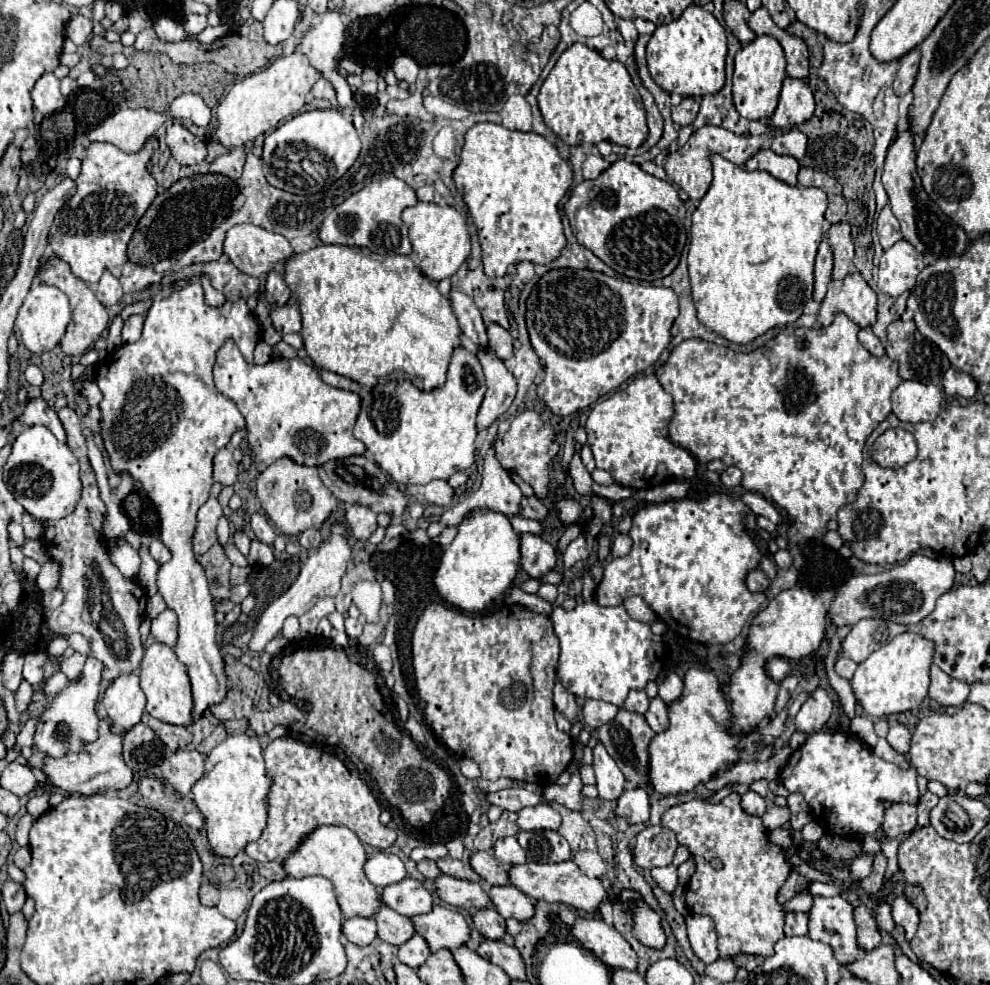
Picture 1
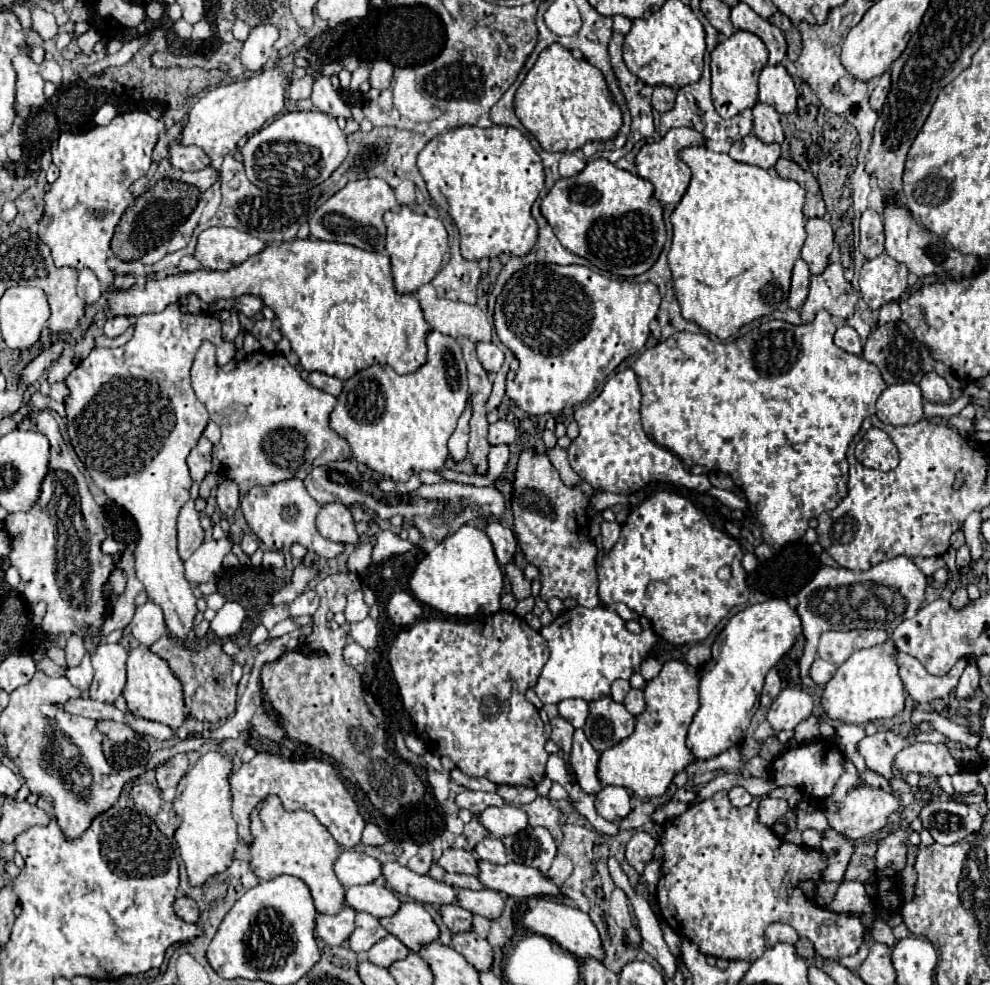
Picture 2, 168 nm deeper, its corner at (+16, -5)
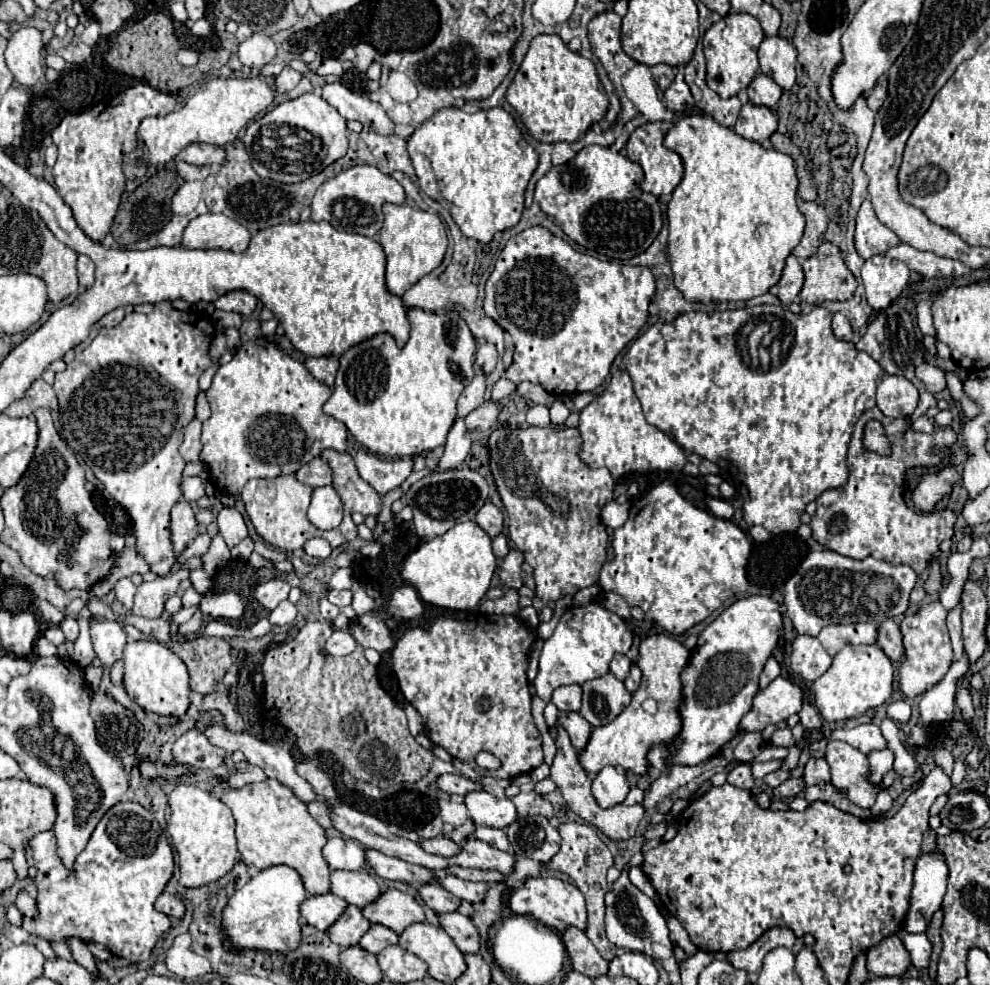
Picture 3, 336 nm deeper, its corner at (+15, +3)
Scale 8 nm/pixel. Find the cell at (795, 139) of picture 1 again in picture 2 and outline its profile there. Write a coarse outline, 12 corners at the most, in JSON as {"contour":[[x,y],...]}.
{"contour":[[752,106],[752,132],[762,142],[782,142],[780,114],[774,106]]}

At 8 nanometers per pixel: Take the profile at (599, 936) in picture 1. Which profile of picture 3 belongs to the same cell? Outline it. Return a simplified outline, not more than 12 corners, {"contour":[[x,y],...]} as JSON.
{"contour":[[527,878],[509,906],[561,934],[587,930],[579,888]]}

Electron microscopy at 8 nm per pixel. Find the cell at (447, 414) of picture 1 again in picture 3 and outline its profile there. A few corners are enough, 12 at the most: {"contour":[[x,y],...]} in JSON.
{"contour":[[409,308],[411,336],[339,358],[325,414],[363,448],[445,446],[473,380],[457,312]]}

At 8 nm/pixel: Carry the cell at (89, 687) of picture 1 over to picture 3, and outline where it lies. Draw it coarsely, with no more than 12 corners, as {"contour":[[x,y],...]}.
{"contour":[[65,620],[61,630],[69,642],[79,636],[75,620]]}

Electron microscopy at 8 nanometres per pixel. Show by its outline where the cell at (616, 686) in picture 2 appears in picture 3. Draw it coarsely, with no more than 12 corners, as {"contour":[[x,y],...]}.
{"contour":[[623,654],[611,662],[611,674],[621,682],[629,676],[631,662]]}

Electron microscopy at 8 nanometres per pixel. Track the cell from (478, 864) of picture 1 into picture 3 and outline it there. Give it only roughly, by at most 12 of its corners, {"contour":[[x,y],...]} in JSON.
{"contour":[[445,836],[423,840],[421,848],[443,858],[457,856],[461,846]]}

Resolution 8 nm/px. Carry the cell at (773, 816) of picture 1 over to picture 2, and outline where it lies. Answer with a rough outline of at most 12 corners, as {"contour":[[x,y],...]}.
{"contour":[[762,798],[758,820],[772,826],[788,812],[784,798]]}

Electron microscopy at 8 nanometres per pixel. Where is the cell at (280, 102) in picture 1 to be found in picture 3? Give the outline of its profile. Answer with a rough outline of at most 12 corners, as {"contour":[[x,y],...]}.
{"contour":[[215,78],[181,110],[147,118],[149,164],[187,144],[233,143],[267,110],[263,78]]}

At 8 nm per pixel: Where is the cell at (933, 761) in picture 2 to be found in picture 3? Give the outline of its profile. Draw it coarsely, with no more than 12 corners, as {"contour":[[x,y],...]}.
{"contour":[[891,750],[869,754],[871,778],[881,782],[893,768],[895,754]]}

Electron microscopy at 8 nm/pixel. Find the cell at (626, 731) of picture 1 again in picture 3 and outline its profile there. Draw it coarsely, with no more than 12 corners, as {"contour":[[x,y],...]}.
{"contour":[[609,672],[583,684],[581,716],[593,728],[615,720],[631,694]]}

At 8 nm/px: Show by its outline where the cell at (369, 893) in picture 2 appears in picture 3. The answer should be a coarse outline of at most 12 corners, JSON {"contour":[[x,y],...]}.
{"contour":[[333,870],[331,892],[365,908],[383,888],[365,870]]}

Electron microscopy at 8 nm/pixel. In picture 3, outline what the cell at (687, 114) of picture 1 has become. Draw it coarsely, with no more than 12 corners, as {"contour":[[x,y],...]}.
{"contour":[[665,64],[653,66],[651,74],[661,90],[673,84],[675,70]]}

